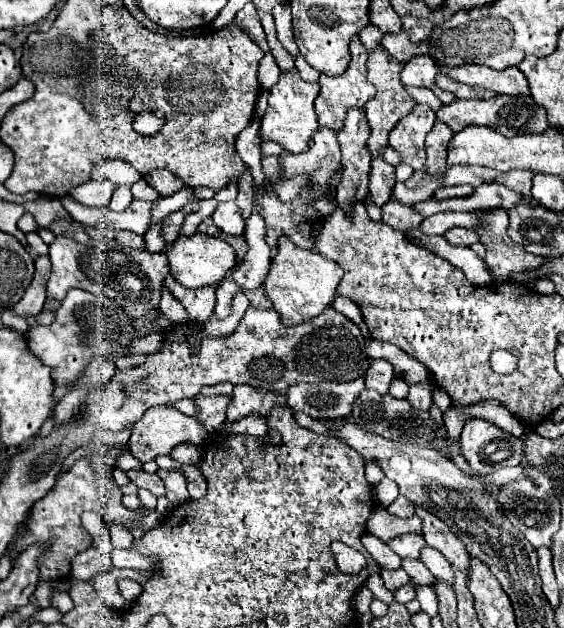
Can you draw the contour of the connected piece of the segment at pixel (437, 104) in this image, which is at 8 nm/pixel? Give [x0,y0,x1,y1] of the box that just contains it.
[406,87,442,111]

